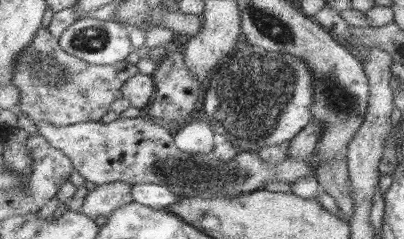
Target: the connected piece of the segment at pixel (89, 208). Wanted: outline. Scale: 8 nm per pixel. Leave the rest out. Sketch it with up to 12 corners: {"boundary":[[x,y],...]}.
{"boundary":[[124,181],[88,191],[79,210],[93,220],[133,202]]}

